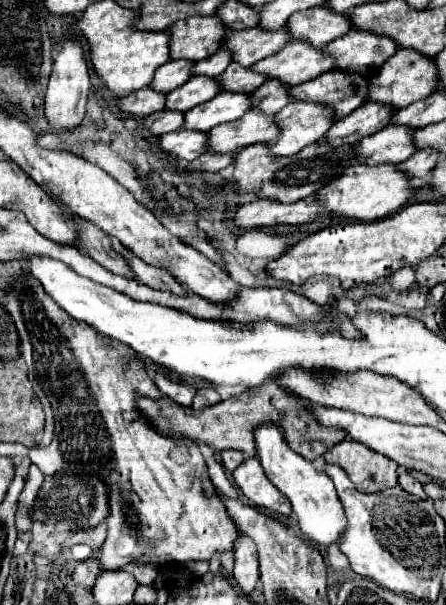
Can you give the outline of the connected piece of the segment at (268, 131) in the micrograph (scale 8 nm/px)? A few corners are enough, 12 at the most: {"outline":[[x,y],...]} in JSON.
{"outline":[[251,109],[239,121],[211,129],[207,149],[235,153],[275,141],[271,117]]}

